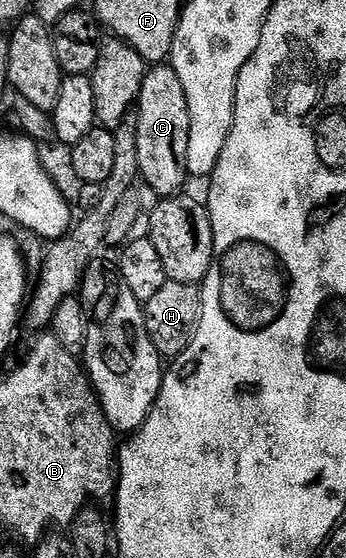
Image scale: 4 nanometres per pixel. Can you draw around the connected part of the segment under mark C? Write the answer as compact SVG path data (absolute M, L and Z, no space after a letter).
M168 63L150 67L143 78L135 105L137 141L139 142L140 179L158 197L176 196L187 181L187 146L189 145L189 111L183 82Z

